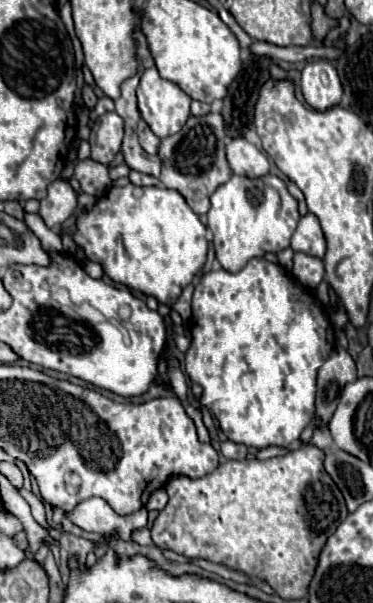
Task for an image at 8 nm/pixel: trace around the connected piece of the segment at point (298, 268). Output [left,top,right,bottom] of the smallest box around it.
[292,252,324,288]

